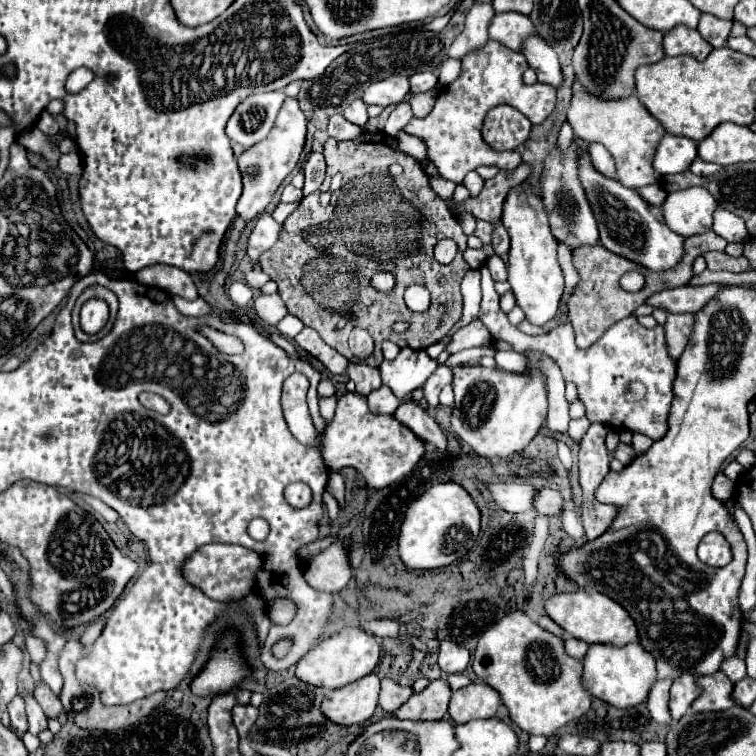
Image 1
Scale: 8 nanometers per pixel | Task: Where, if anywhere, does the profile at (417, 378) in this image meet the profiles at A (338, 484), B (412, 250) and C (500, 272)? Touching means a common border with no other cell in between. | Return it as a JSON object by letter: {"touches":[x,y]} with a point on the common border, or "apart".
{"A":"apart","B":{"touches":[412,348]},"C":"apart"}

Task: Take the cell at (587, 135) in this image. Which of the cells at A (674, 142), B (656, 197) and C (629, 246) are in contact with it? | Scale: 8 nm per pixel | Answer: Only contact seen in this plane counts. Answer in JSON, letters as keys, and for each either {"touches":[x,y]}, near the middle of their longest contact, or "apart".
{"A":{"touches":[654,155]},"B":{"touches":[649,184]},"C":{"touches":[624,185]}}

